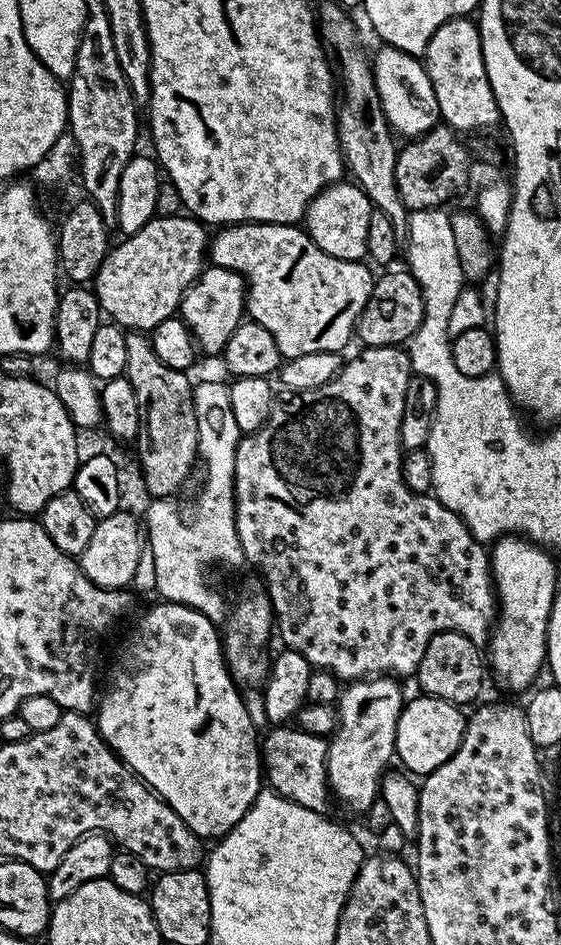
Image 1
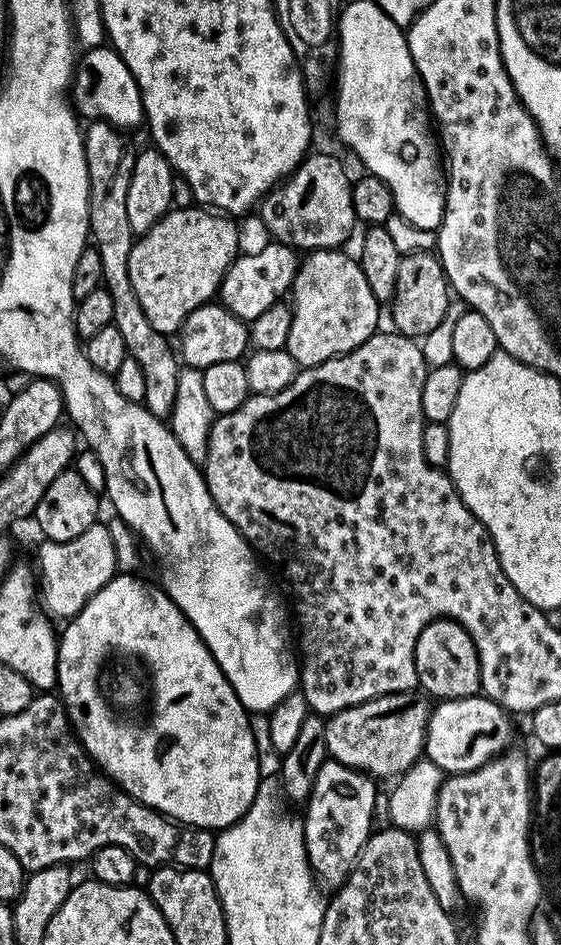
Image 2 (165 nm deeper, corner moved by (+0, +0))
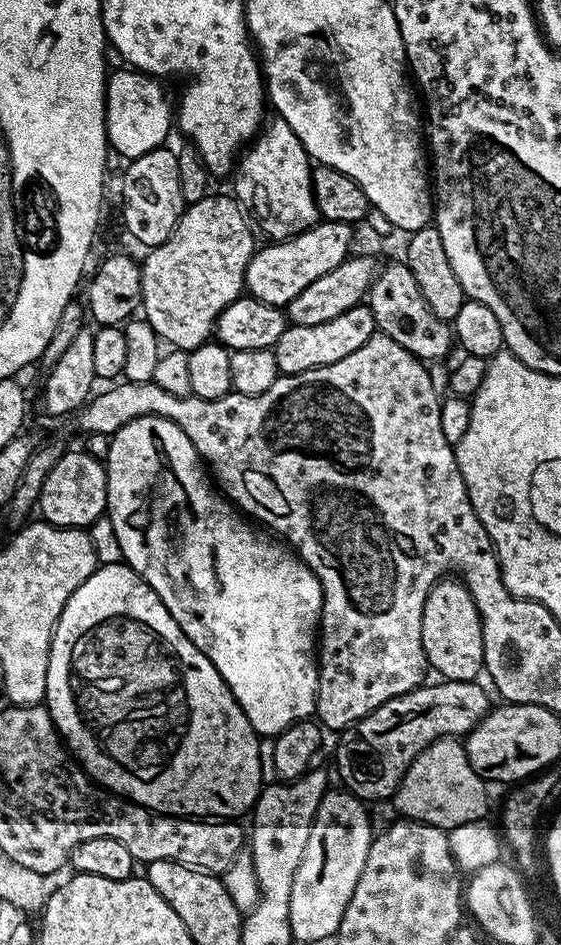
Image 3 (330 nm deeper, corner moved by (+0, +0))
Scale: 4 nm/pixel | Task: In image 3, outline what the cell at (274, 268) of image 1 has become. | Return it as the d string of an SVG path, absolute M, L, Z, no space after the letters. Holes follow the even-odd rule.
M367 306L346 310L346 314L330 322L322 322L322 326L310 326L309 328L289 326L285 328L282 338L278 338L274 349L278 370L285 376L293 376L299 372L333 364L346 358L346 354L354 354L358 346L365 344L371 336L377 335L377 332L372 311Z

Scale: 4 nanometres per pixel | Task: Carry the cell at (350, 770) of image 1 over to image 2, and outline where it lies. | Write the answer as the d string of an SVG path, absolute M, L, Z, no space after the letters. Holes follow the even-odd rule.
M331 758L325 759L314 778L312 792L306 801L308 809L302 812L304 841L312 875L325 889L335 890L344 885L360 857L362 846L368 841L372 832L374 798L378 794L376 784L377 781L361 769L339 764Z

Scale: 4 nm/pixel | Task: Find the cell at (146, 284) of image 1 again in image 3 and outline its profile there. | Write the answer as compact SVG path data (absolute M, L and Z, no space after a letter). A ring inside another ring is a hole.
M209 194L202 202L187 205L170 238L147 253L148 257L140 264L142 316L165 345L168 343L176 350L191 350L209 343L222 310L226 310L230 302L239 300L245 291L246 266L254 251L252 236L254 232L247 215L231 195Z

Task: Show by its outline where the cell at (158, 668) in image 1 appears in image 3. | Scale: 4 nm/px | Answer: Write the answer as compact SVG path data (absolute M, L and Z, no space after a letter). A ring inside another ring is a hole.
M121 562L118 564L100 564L96 571L70 594L66 606L56 623L56 632L52 635L52 645L48 655L46 670L46 707L56 724L69 752L77 764L100 785L118 796L125 797L133 804L140 804L154 812L185 818L240 818L247 813L260 796L260 744L258 734L250 726L244 711L238 706L234 694L226 686L222 674L186 638L186 634L174 622L170 610L158 598L158 594L139 576L134 569Z

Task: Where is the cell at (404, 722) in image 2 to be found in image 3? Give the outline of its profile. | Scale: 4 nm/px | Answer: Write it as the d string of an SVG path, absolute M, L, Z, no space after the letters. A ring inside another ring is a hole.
M446 680L429 683L366 714L339 733L336 768L344 779L343 787L365 802L395 797L396 789L408 768L435 740L460 738L482 722L490 711L488 696L476 680Z

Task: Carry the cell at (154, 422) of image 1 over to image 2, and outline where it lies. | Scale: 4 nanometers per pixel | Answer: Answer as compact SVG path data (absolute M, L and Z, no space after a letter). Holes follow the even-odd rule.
M104 120L91 121L83 129L84 153L86 154L86 170L88 171L88 231L91 243L102 258L102 284L107 288L110 298L114 298L114 318L112 323L122 330L122 339L126 342L126 350L142 368L143 379L146 382L146 394L143 405L150 414L161 418L171 417L174 406L174 394L178 391L178 374L182 364L177 353L168 345L169 337L165 333L154 330L150 326L150 318L142 310L142 302L138 302L138 294L134 294L134 285L130 282L130 250L134 243L134 234L130 230L130 209L126 206L126 198L130 194L130 174L134 174L134 162L137 149L132 148L128 141L127 131L115 128Z

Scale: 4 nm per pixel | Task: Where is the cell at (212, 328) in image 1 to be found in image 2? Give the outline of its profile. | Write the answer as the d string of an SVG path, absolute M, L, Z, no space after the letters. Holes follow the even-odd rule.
M268 242L261 252L237 255L220 283L219 303L223 304L226 310L230 310L230 314L250 322L258 318L258 314L270 310L270 306L281 303L289 295L297 267L297 253L288 245L279 242Z

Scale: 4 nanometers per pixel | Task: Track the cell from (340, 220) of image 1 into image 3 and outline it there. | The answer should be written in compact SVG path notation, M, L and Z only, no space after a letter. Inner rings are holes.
M271 120L267 121L262 135L253 139L239 157L234 172L234 199L254 225L255 231L265 236L265 241L279 242L302 234L307 228L315 228L321 215L312 193L314 164L308 151L285 120Z

